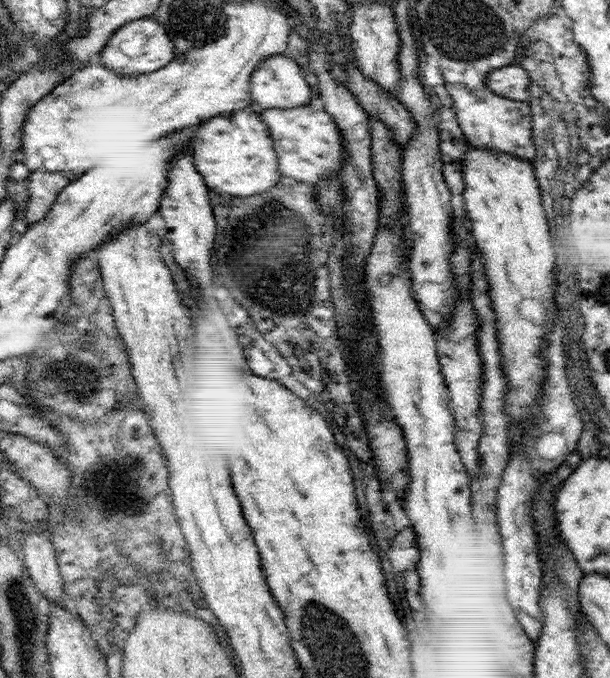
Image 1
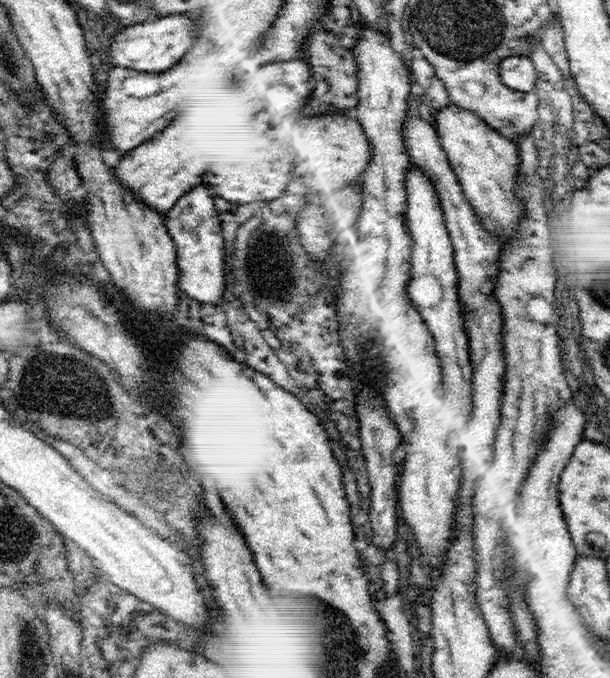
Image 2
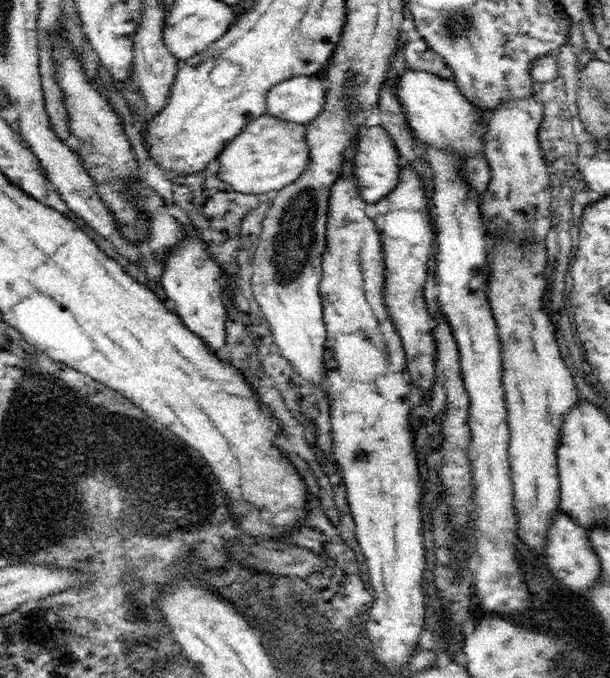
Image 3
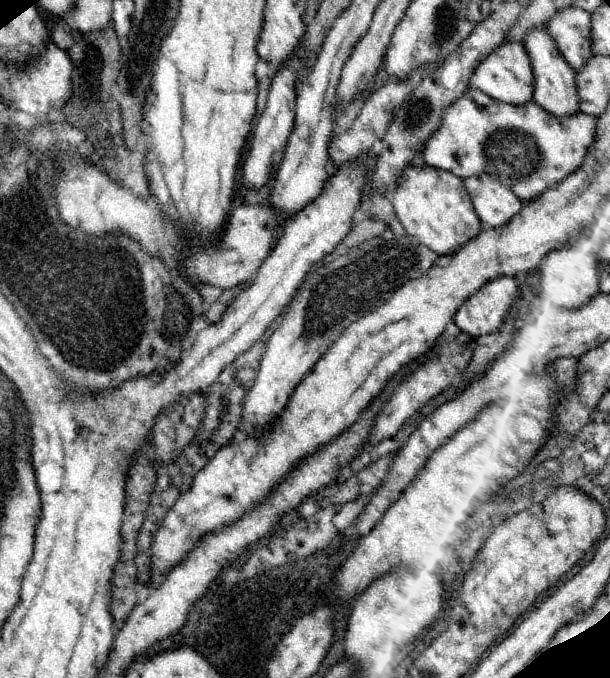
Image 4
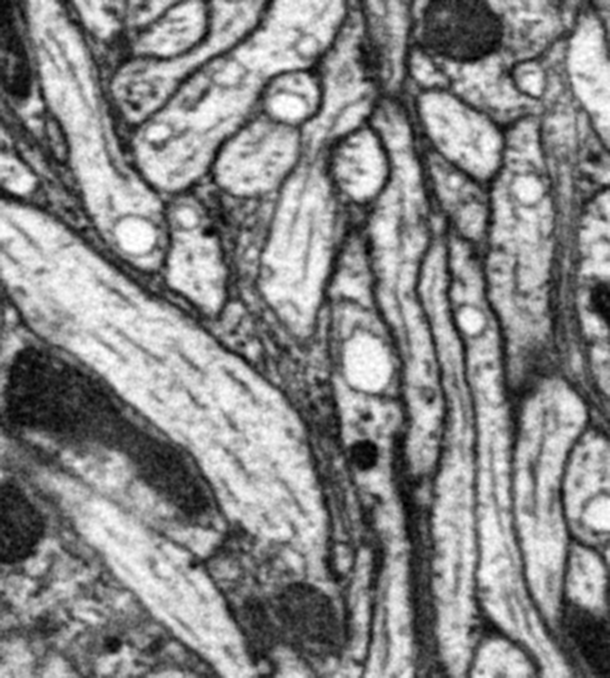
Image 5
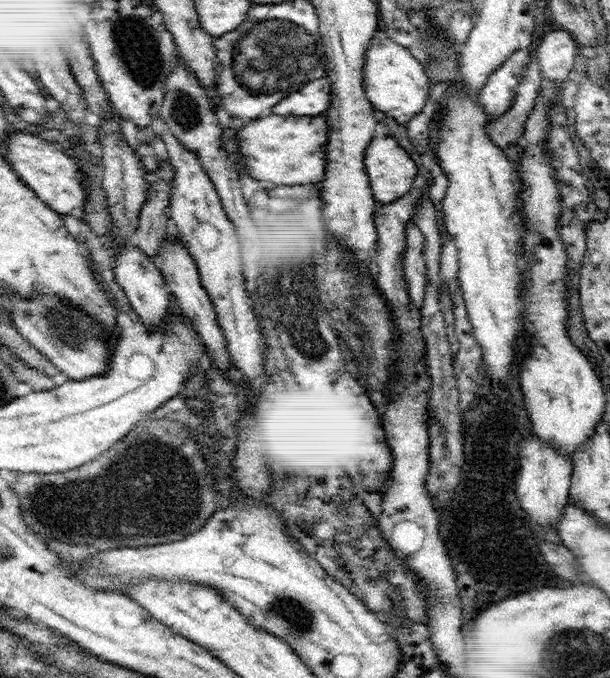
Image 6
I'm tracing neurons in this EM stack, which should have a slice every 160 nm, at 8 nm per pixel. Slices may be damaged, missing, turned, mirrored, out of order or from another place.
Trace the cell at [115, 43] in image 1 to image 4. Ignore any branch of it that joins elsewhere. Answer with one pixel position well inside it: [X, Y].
[506, 76]

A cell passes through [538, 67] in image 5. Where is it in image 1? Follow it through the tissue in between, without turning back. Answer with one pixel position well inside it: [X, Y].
[511, 82]

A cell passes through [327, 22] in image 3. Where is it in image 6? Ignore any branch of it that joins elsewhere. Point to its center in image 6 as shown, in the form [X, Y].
[279, 49]

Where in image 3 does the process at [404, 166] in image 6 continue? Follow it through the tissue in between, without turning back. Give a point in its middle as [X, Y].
[377, 167]

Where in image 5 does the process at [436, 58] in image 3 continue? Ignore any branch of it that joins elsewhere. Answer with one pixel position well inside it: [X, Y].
[420, 65]

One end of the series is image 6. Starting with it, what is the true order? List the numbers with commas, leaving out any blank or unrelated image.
6, 4, 3, 5, 2, 1

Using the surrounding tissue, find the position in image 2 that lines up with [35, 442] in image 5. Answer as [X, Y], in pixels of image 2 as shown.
[39, 449]

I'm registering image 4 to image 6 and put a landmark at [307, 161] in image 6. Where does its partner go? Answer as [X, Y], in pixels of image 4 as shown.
[447, 241]

